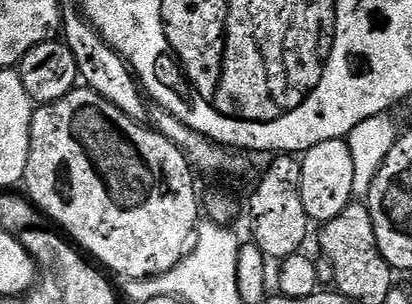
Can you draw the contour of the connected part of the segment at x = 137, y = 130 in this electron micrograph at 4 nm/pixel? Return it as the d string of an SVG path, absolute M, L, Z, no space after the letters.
M76 86L72 92L65 94L65 98L61 98L52 104L38 105L34 109L31 122L28 168L24 172L21 184L23 188L27 187L25 189L26 195L31 203L39 209L40 213L46 219L48 216L49 219L56 220L64 228L62 231L88 257L94 258L93 256L96 256L104 265L99 264L108 273L116 272L119 276L128 276L128 281L134 282L137 280L150 280L152 276L165 274L178 266L179 261L183 259L185 249L188 247L189 241L192 239L193 233L201 220L201 196L199 192L198 194L195 193L194 175L196 176L196 173L193 171L191 161L187 159L187 153L182 152L169 138L165 138L160 132L156 132L154 127L129 118L129 114L121 114L121 110L117 110L117 106L113 106L113 102L105 102L105 98L101 98L101 94L97 94L91 88Z

